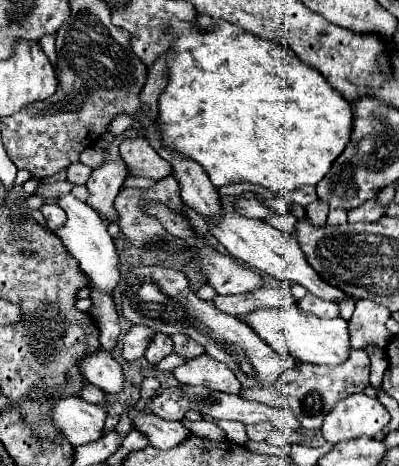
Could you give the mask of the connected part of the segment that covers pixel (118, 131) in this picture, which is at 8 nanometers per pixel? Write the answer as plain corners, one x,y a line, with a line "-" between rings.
118,115
118,117
110,123
108,133
112,133
112,135
122,135
132,123
134,123
134,121
132,121
128,115

